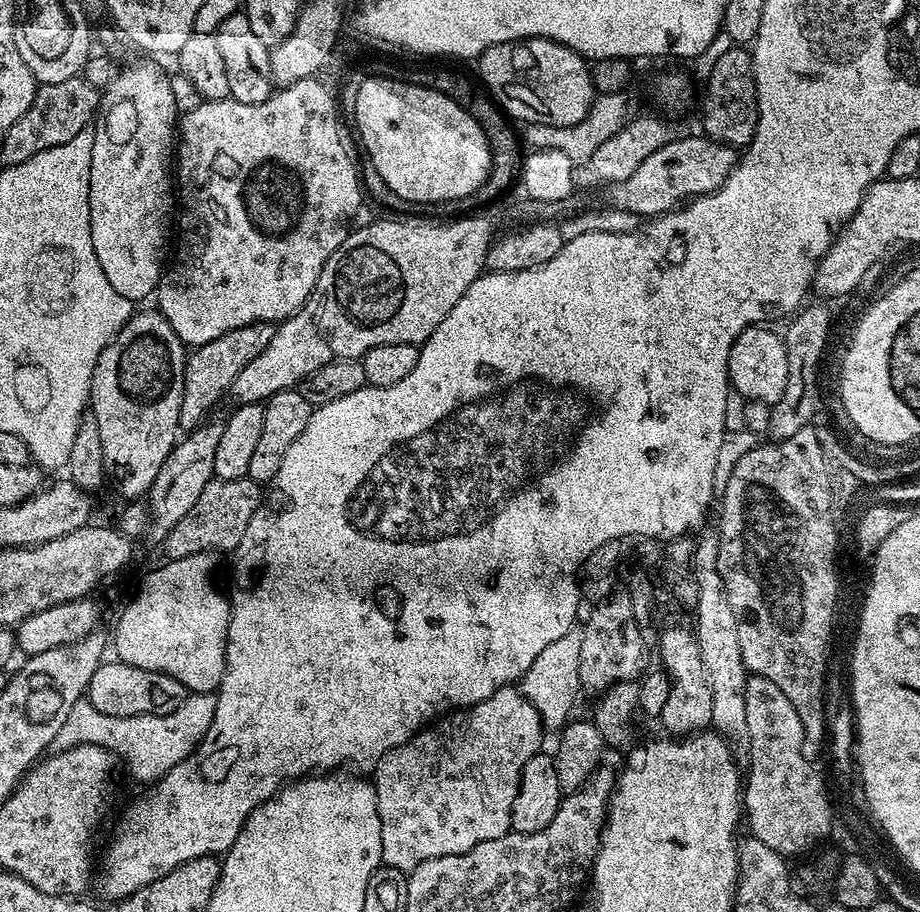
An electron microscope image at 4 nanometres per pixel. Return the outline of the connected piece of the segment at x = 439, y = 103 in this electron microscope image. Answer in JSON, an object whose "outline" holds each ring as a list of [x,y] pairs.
{"outline":[[[372,74],[358,86],[351,115],[356,118],[356,132],[364,147],[363,155],[374,164],[378,174],[382,174],[382,182],[386,182],[398,198],[419,204],[457,200],[466,194],[474,194],[486,182],[491,170],[487,134],[464,104],[446,98],[446,94],[438,90],[407,84],[391,76]]]}

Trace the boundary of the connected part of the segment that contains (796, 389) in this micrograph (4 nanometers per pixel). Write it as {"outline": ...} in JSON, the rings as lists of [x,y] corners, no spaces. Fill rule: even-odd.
{"outline":[[[810,304],[801,307],[787,321],[788,329],[782,332],[790,374],[786,378],[786,390],[782,390],[782,398],[778,398],[778,402],[772,405],[767,435],[773,441],[785,440],[798,434],[798,430],[809,427],[816,416],[816,407],[820,404],[820,384],[816,381],[816,375],[820,372],[820,359],[828,344],[828,327],[832,324],[832,316],[822,305]]]}

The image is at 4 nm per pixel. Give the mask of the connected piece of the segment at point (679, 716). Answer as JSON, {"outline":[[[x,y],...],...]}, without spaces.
{"outline":[[[691,627],[666,629],[660,636],[660,660],[671,680],[671,688],[658,724],[668,731],[665,733],[676,738],[705,731],[712,722],[712,695],[708,672],[702,666],[702,654],[698,650],[695,631]]]}

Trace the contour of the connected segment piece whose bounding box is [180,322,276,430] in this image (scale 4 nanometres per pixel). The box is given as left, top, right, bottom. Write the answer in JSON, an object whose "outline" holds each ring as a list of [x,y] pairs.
{"outline":[[[265,322],[242,326],[238,330],[230,330],[214,342],[206,342],[195,349],[196,352],[184,361],[184,393],[182,394],[182,406],[180,407],[180,427],[184,430],[197,428],[209,419],[210,411],[223,396],[231,389],[234,378],[242,374],[242,369],[249,362],[254,362],[266,346],[270,346],[270,338],[274,338],[276,324]]]}

